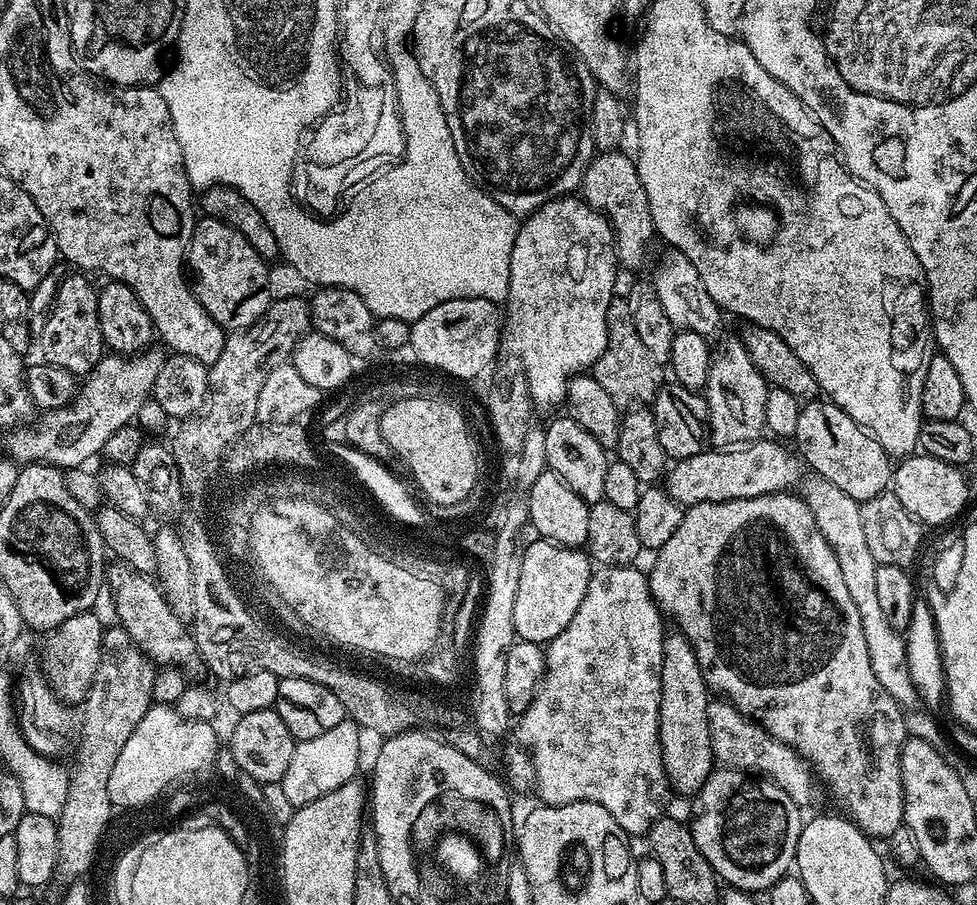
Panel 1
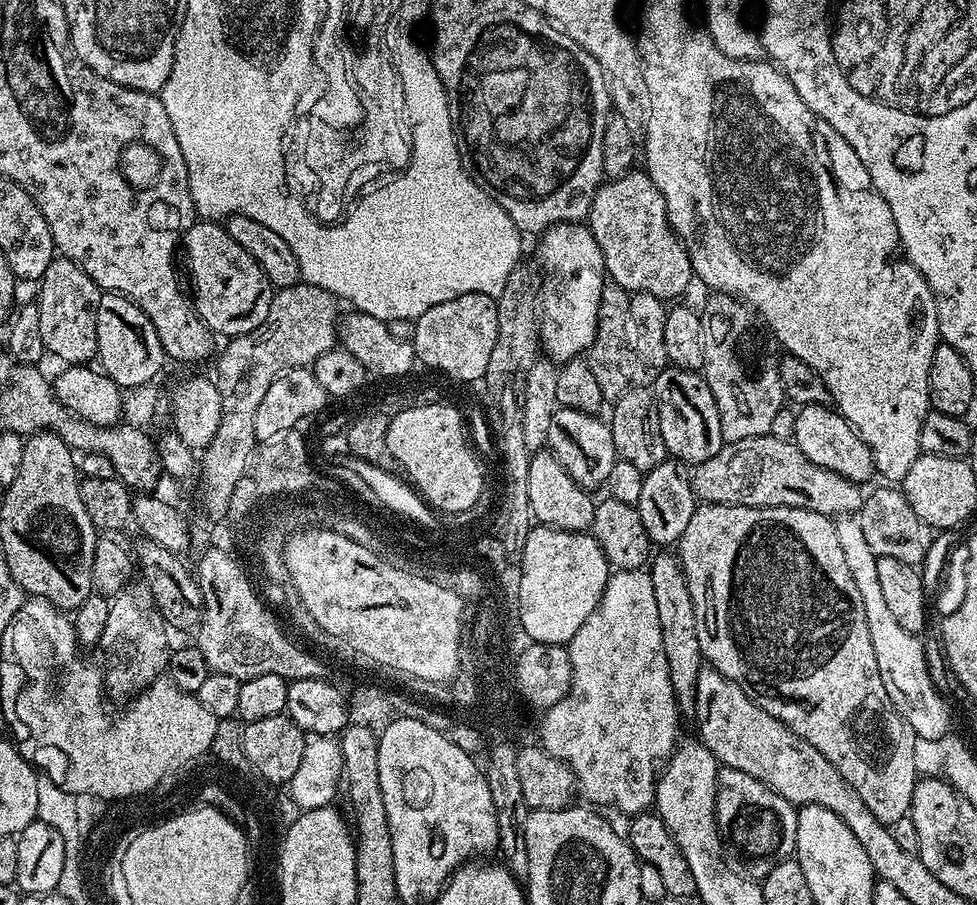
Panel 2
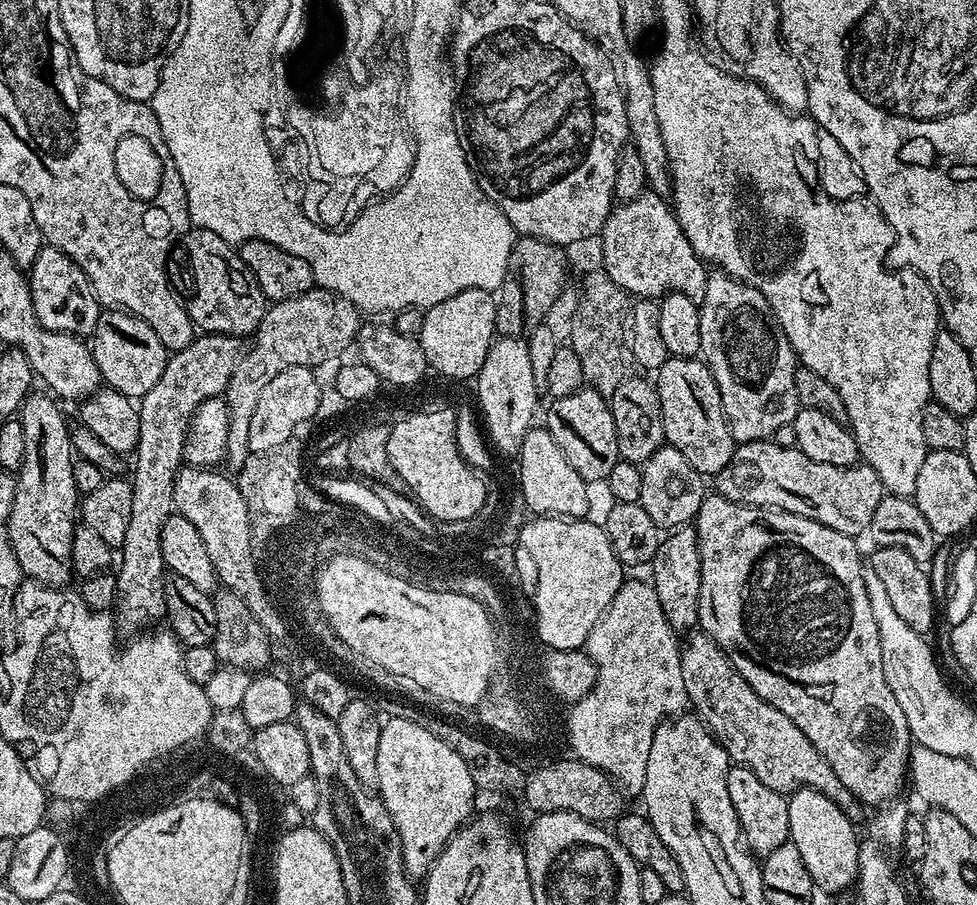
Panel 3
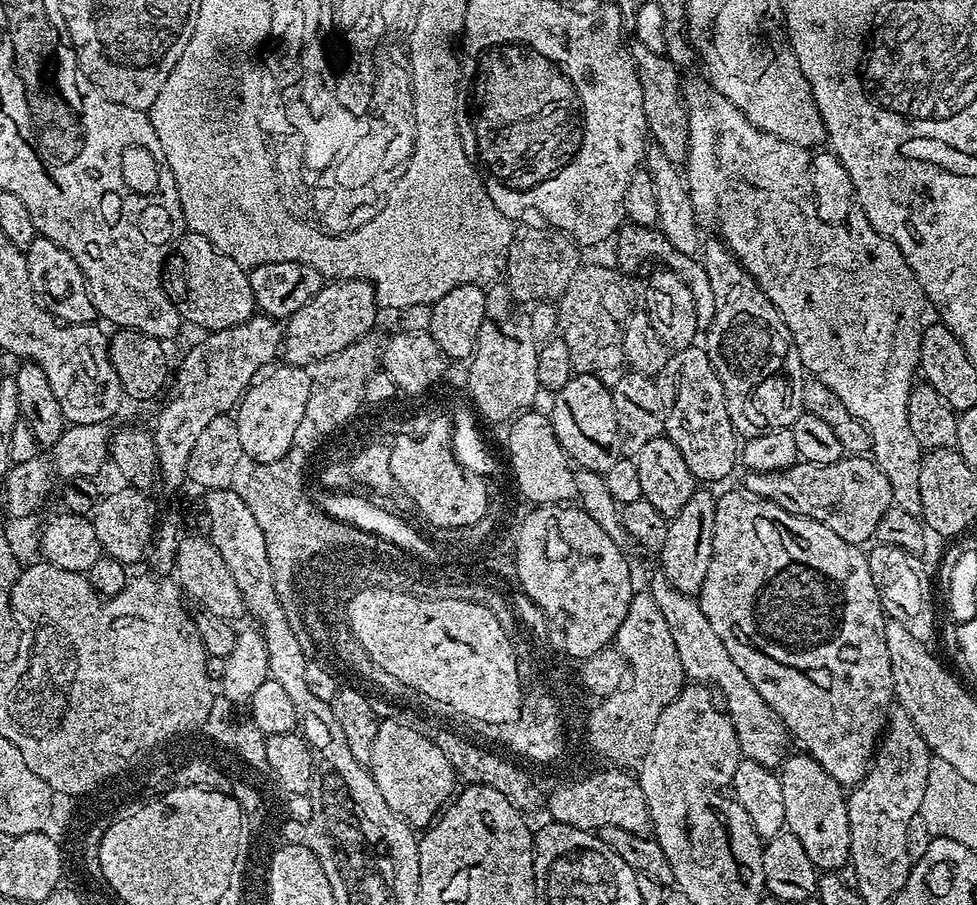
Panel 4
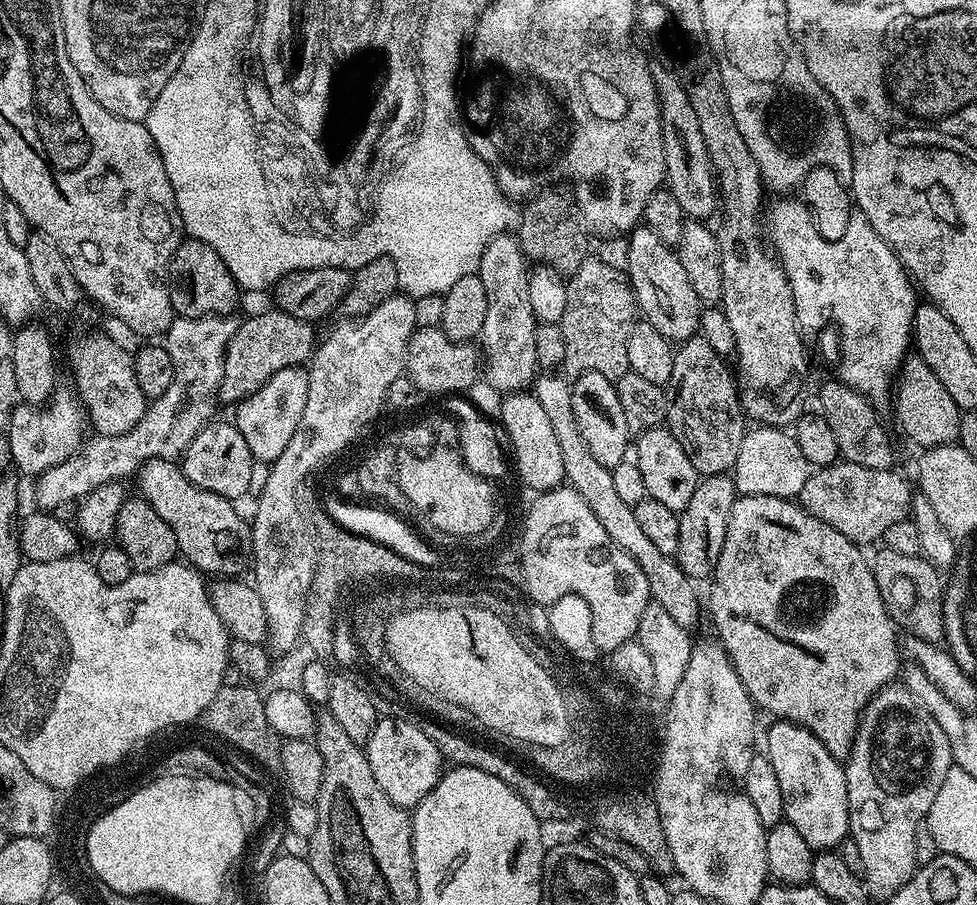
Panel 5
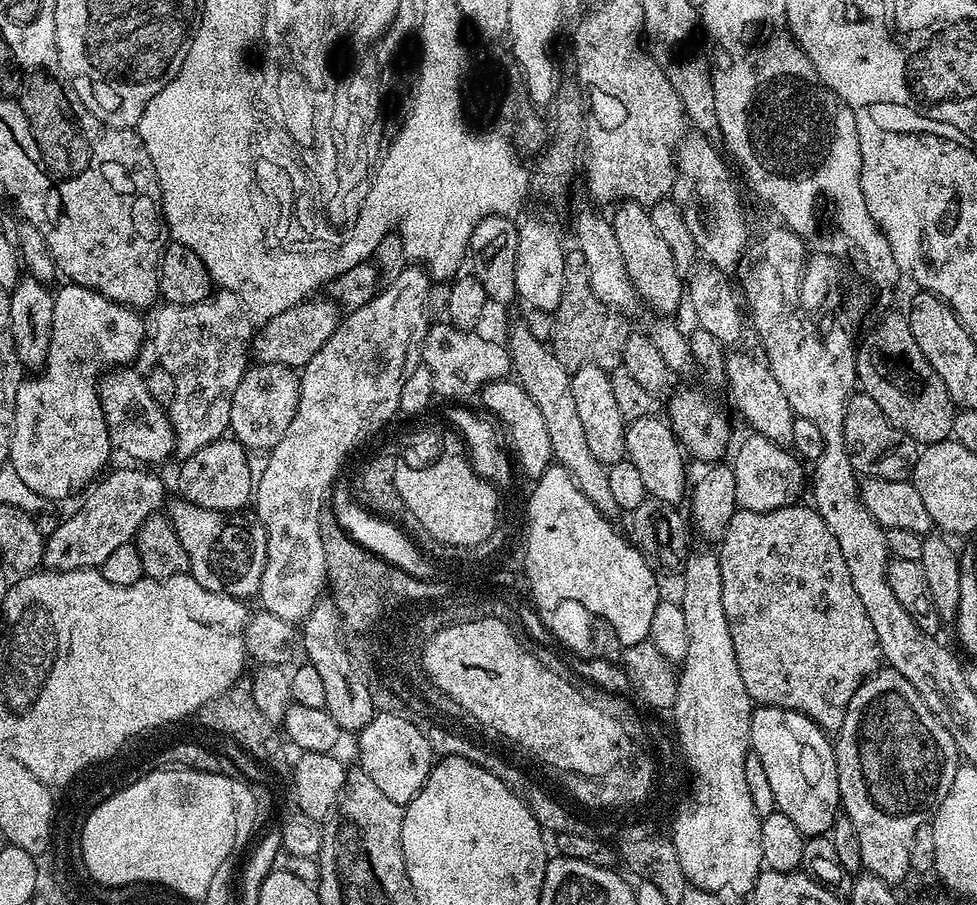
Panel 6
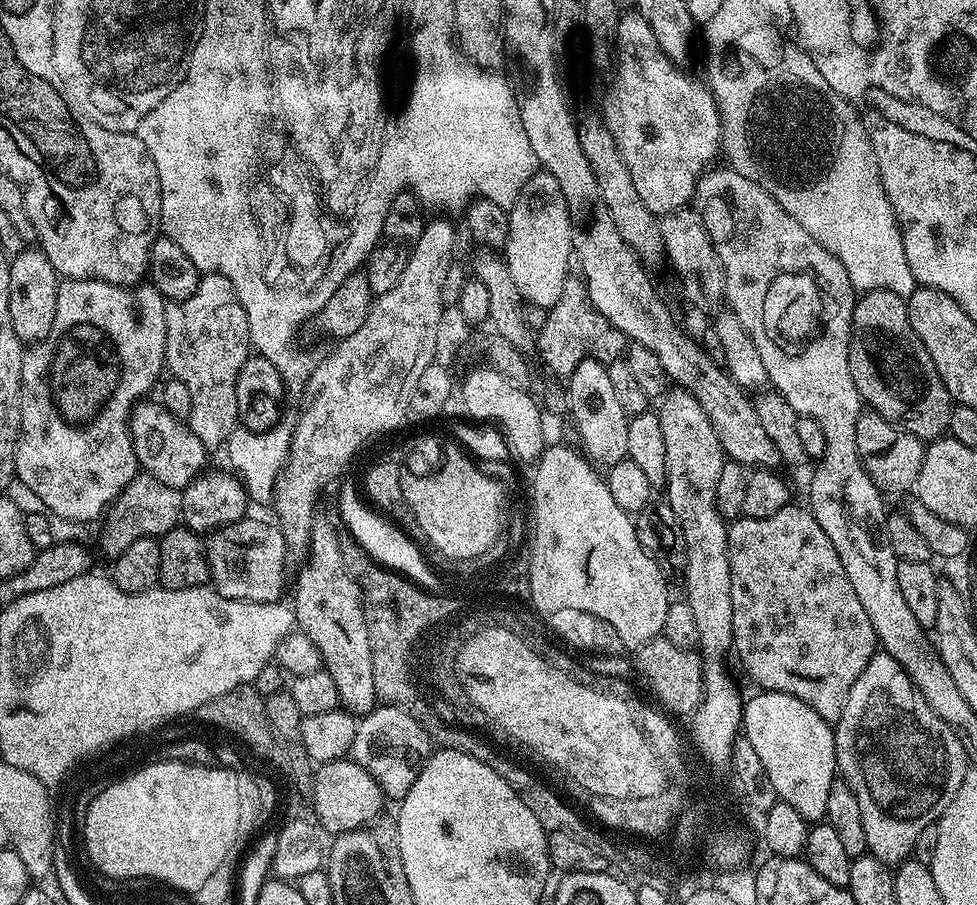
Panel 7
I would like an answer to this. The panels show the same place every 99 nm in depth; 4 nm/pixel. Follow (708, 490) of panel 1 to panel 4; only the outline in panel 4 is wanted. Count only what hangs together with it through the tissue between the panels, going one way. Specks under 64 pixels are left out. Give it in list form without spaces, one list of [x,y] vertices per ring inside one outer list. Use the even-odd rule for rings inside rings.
[[[852,454],[829,464],[797,462],[784,471],[749,471],[746,476],[743,487],[751,495],[774,502],[795,516],[822,522],[822,526],[834,530],[838,538],[857,546],[867,545],[875,537],[882,514],[893,507],[886,474],[882,474],[875,460],[864,454]]]

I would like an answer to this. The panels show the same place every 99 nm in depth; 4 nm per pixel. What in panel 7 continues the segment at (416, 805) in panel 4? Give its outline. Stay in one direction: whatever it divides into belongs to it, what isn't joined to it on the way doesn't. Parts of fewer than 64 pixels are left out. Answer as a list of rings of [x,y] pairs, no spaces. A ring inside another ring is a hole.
[[[377,706],[367,716],[359,717],[350,756],[372,775],[374,782],[378,782],[378,786],[384,791],[384,795],[389,801],[399,802],[404,799],[406,794],[410,794],[410,786],[414,786],[414,782],[418,778],[422,766],[428,761],[433,748],[434,745],[428,731],[417,720],[410,718],[410,714],[397,708]]]

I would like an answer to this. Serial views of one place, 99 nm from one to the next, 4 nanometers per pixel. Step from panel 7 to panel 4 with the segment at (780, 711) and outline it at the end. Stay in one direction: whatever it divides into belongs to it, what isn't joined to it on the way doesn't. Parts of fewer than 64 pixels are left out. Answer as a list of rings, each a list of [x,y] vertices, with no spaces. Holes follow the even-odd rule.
[[[807,754],[789,755],[779,769],[780,785],[782,786],[782,803],[786,806],[786,818],[784,823],[787,831],[802,842],[806,854],[810,854],[810,862],[814,862],[820,870],[840,870],[850,860],[850,818],[848,817],[848,802],[845,789],[822,766],[814,757]]]

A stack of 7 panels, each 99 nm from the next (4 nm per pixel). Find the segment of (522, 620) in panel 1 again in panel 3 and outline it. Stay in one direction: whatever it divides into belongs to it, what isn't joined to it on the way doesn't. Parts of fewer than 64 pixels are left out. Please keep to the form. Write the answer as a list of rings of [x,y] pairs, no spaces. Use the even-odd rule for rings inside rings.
[[[542,516],[532,527],[521,535],[520,572],[524,583],[524,595],[531,603],[531,615],[534,617],[534,636],[545,649],[553,652],[575,652],[583,649],[588,642],[590,630],[602,618],[610,606],[614,594],[626,579],[625,565],[614,554],[610,538],[603,527],[592,518],[561,518]]]

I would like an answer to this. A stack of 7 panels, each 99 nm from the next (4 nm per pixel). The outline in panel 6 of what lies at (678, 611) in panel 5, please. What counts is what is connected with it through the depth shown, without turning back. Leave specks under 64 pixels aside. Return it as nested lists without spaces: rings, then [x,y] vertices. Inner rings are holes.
[[[520,320],[509,330],[506,347],[511,354],[513,371],[518,382],[534,398],[535,404],[542,412],[542,418],[546,419],[553,459],[567,469],[579,489],[586,494],[586,498],[589,498],[602,515],[611,520],[616,516],[619,517],[621,511],[611,493],[608,469],[594,458],[590,446],[587,445],[586,434],[583,433],[578,406],[575,405],[571,373],[562,366],[562,362],[558,361],[545,341],[535,338],[527,321]]]

